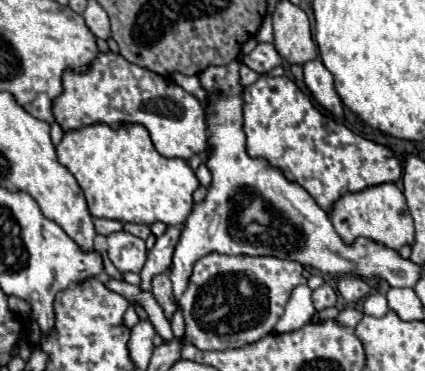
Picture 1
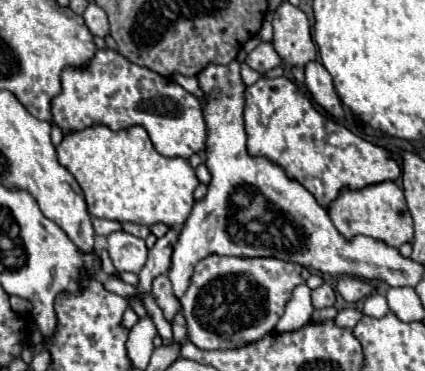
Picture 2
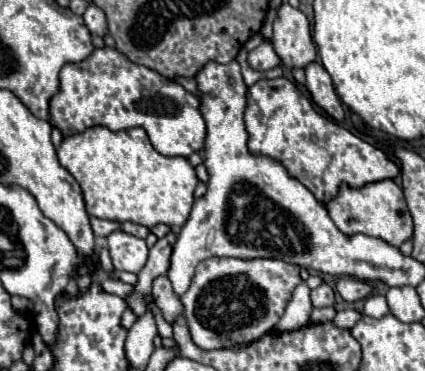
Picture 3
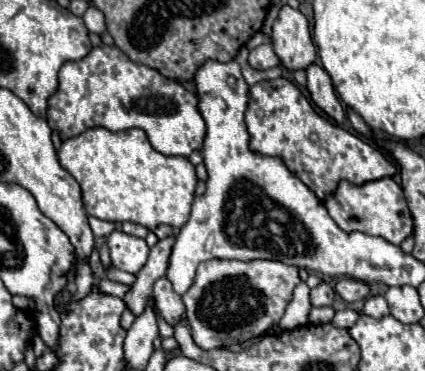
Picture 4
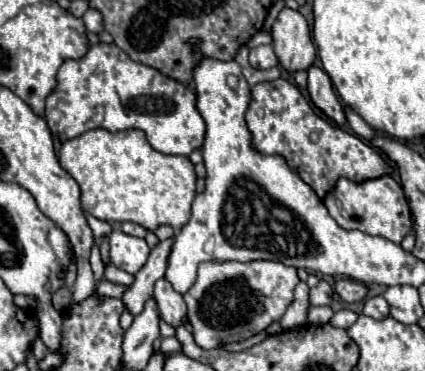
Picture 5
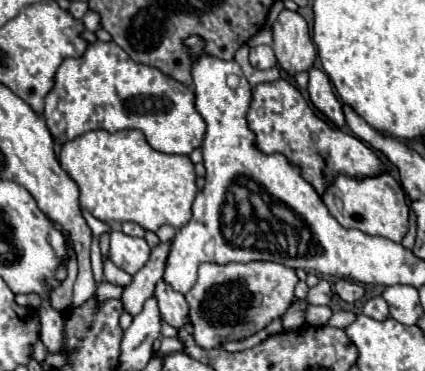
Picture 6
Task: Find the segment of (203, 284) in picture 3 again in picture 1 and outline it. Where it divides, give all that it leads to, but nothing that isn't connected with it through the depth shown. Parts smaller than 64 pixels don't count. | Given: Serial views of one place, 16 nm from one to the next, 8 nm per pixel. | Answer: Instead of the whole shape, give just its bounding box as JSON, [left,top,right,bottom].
[180,252,306,350]

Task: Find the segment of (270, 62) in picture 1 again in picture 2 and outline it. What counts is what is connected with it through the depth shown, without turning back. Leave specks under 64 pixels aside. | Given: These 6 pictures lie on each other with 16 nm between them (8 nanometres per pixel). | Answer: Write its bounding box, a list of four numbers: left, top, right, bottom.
[246,42,282,72]

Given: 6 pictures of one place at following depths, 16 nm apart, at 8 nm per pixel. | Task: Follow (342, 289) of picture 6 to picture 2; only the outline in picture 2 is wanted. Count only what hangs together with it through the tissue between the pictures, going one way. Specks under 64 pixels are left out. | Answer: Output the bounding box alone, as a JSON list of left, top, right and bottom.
[336,276,372,302]

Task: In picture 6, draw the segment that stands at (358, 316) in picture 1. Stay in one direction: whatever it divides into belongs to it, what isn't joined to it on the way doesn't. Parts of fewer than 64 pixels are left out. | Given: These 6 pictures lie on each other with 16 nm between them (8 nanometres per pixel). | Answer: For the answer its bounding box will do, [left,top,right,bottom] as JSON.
[328,310,354,328]

